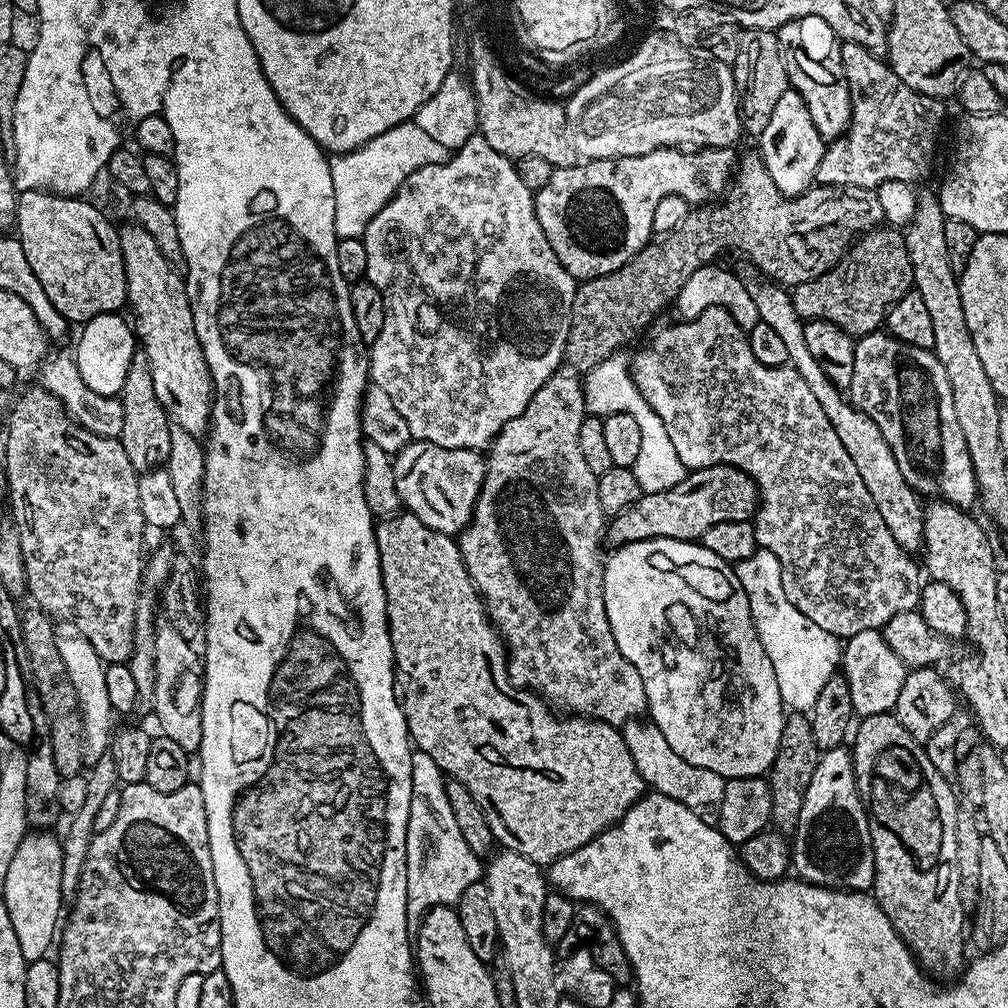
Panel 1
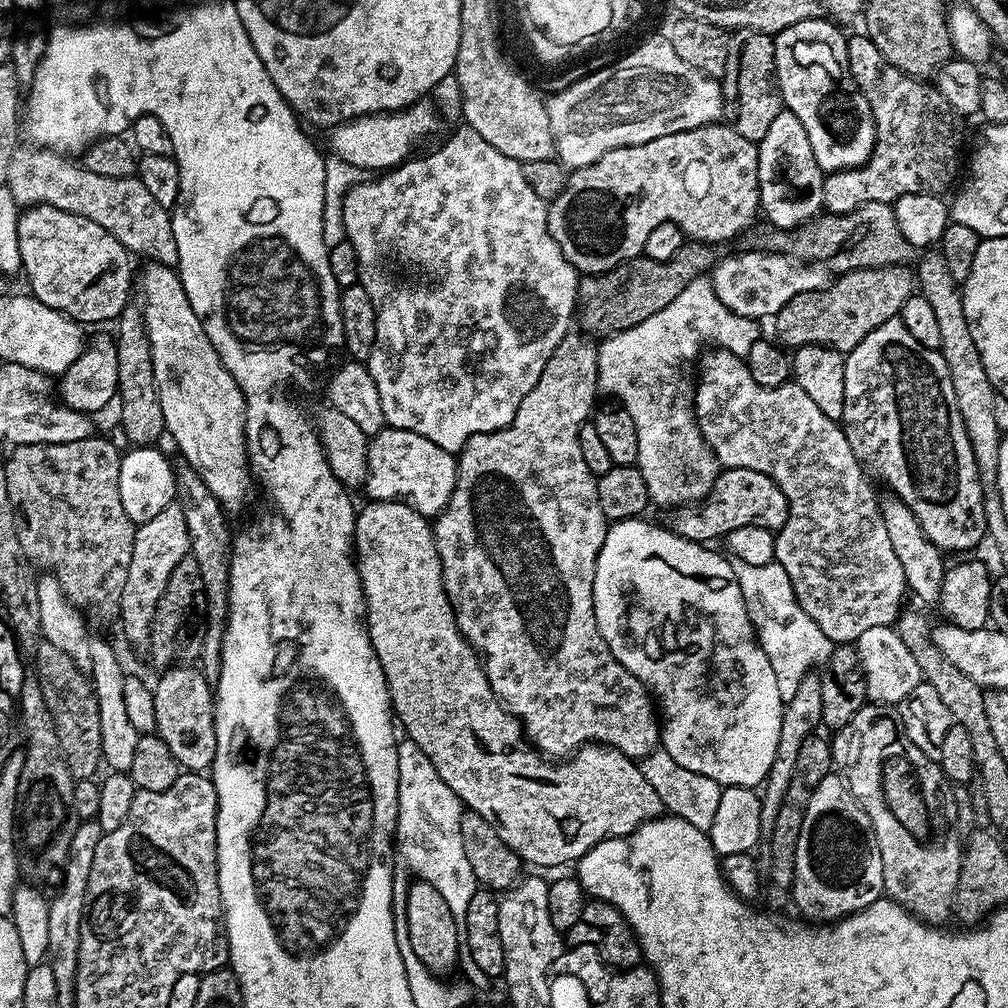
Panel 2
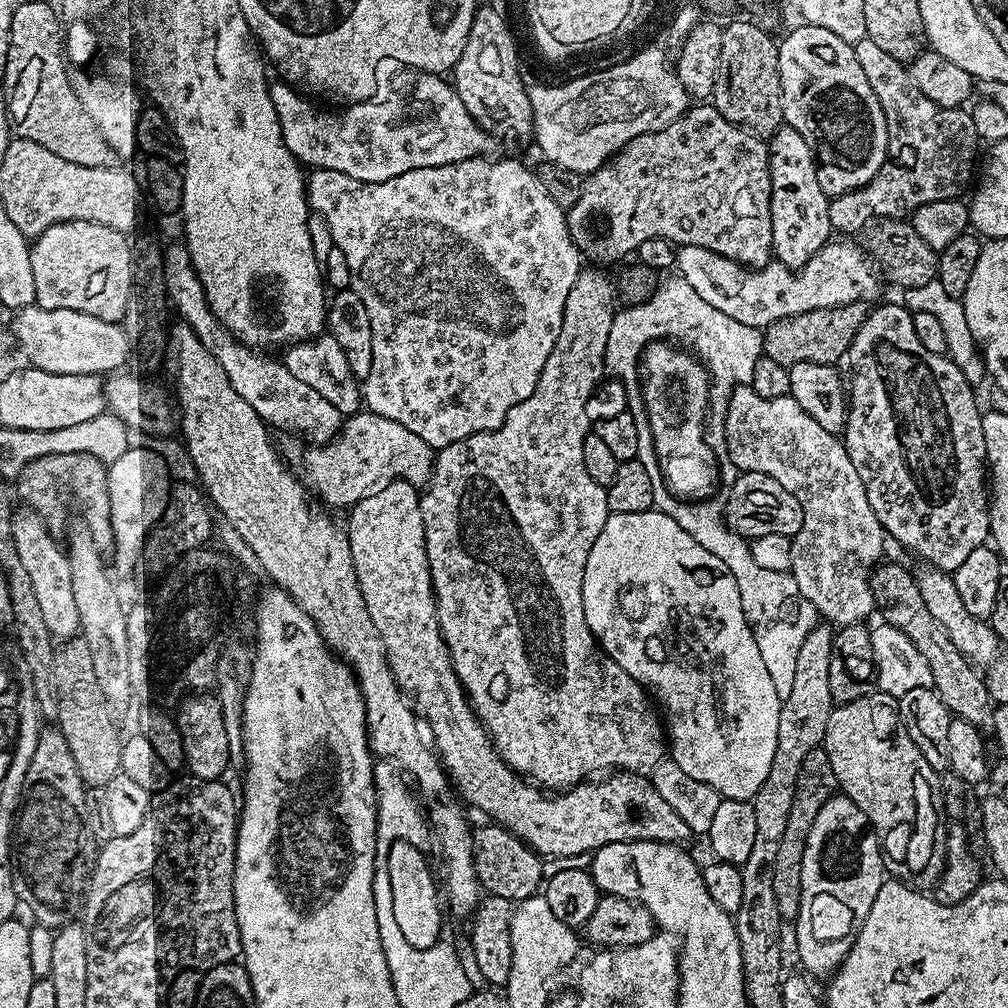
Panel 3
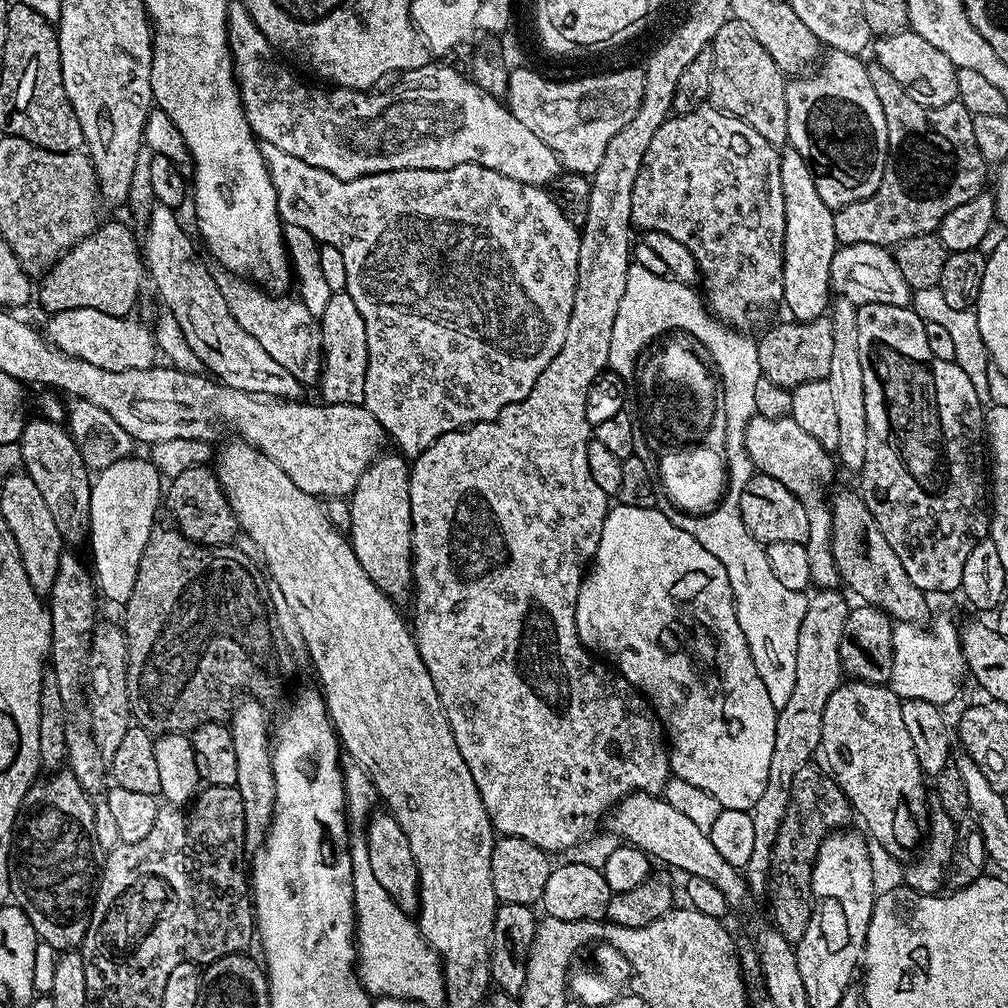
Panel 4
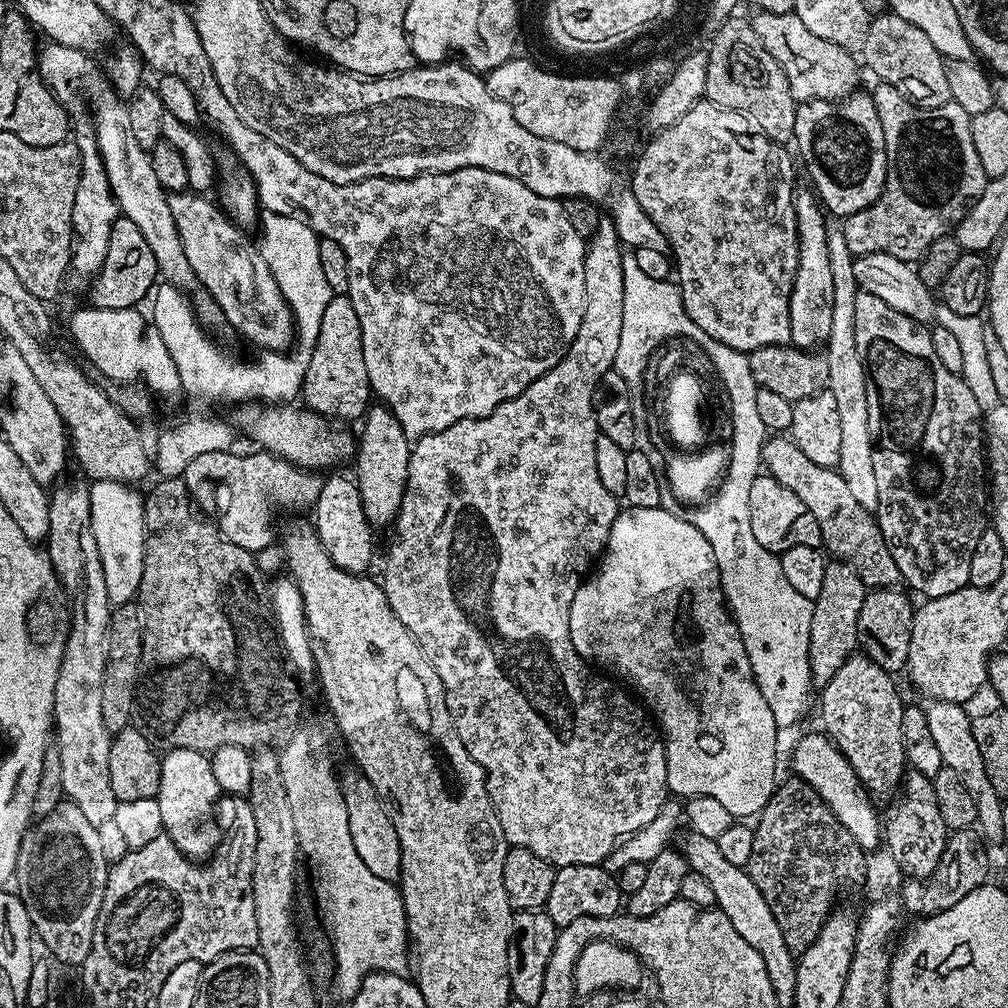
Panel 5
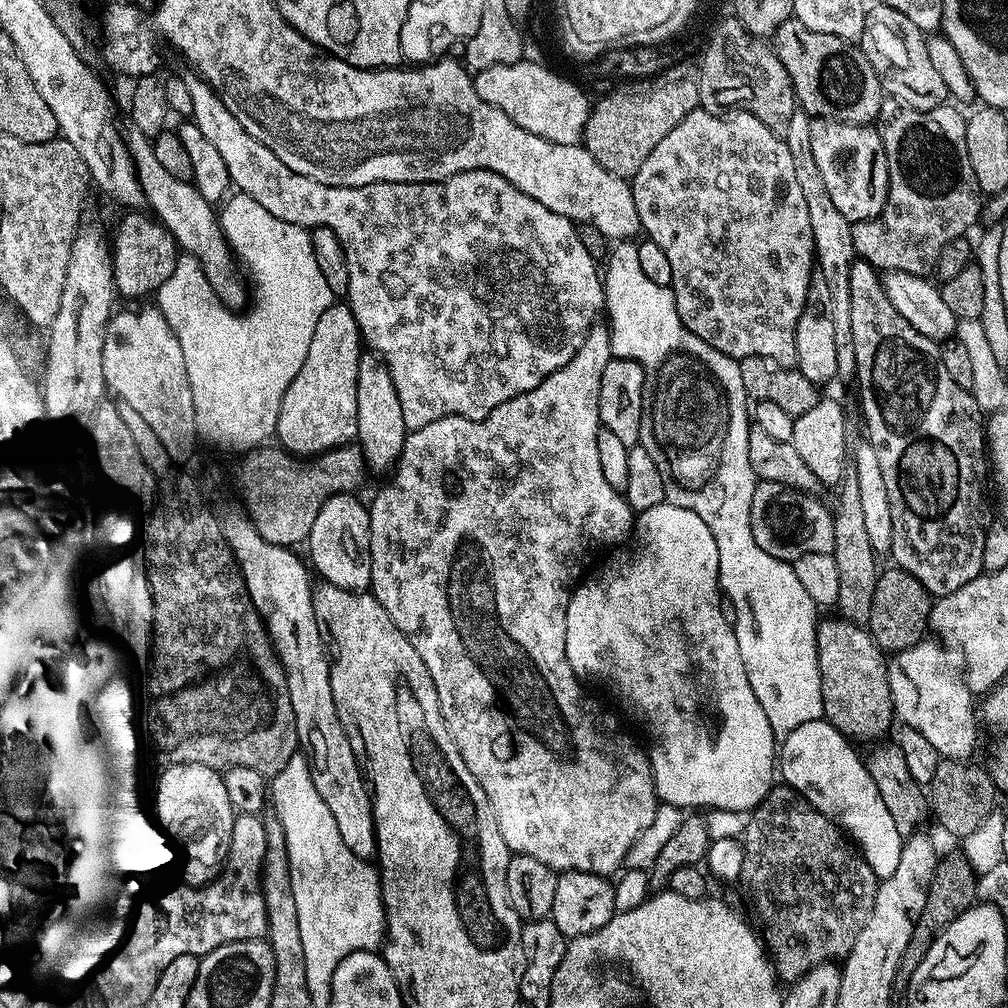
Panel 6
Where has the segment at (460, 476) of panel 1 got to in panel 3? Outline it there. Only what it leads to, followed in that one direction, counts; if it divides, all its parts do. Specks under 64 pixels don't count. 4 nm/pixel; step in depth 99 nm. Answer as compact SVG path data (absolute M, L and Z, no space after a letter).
M367 410L355 412L341 423L340 431L326 444L309 447L304 456L307 487L336 508L349 506L391 480L427 485L432 476L434 449L399 422L390 422Z

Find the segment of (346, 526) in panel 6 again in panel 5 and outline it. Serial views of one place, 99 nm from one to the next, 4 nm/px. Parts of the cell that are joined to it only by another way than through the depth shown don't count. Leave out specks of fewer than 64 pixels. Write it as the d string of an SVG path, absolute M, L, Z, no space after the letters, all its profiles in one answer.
M332 476L324 480L322 490L312 507L312 525L327 550L328 557L344 572L361 575L367 573L372 562L371 524L362 507L360 488L351 477Z

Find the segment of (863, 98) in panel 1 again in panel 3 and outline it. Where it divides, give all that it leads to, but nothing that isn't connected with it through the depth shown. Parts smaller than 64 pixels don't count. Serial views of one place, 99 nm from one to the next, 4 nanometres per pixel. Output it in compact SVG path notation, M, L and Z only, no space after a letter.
M865 38L856 42L854 47L858 62L866 73L866 82L870 82L870 90L874 90L874 98L878 98L878 106L882 106L882 114L886 118L888 157L878 174L874 174L874 178L866 182L866 186L829 199L830 226L836 234L860 231L863 233L873 222L908 218L927 203L959 197L960 191L967 186L968 179L972 176L978 147L971 111L963 107L947 108L938 106L938 102L930 102L930 98L926 98L926 94L922 94L914 86L911 71L901 61L886 54L886 50L880 49L874 41Z

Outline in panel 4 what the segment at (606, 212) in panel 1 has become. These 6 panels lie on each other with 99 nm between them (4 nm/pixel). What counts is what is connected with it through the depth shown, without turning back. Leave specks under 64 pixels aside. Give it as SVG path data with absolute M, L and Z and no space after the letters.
M701 106L692 112L681 112L669 115L668 121L658 126L658 134L650 142L650 150L646 150L646 158L642 162L642 170L638 170L638 182L634 182L636 196L632 200L632 222L637 229L644 232L661 232L670 234L674 242L682 242L690 254L694 254L699 275L712 276L712 285L706 292L706 304L717 320L723 320L729 328L737 330L759 329L769 323L768 315L784 302L782 290L782 270L784 269L784 239L786 238L786 206L782 198L782 170L780 169L781 149L777 145L766 142L758 130L754 130L746 122L728 116L711 106Z

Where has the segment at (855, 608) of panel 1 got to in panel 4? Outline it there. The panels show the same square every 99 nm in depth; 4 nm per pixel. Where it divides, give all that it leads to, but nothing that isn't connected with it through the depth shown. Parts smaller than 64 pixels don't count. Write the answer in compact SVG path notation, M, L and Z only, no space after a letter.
M755 415L746 426L743 437L744 449L753 469L782 482L786 490L799 498L806 510L806 518L810 518L810 534L806 547L810 558L812 584L820 588L836 588L838 577L832 557L832 509L826 499L826 492L824 496L824 487L835 478L836 468L838 469L833 453L823 448L818 438L810 438L810 434L806 434L806 430L802 430L802 426L798 426L798 422L794 422L791 416L771 420Z

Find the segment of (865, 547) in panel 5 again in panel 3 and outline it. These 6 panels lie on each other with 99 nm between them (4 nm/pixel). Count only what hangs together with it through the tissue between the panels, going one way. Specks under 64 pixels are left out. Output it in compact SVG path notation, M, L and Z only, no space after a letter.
M881 563L872 569L872 593L876 599L875 611L880 612L879 619L885 624L894 626L918 646L918 654L926 658L930 666L932 687L936 689L942 702L946 702L953 717L970 722L970 726L981 730L991 730L994 726L994 701L988 692L988 681L980 676L972 661L960 653L958 646L950 642L950 634L942 630L942 625L930 615L926 601L922 599L922 590L918 590L915 575L907 572L900 564Z

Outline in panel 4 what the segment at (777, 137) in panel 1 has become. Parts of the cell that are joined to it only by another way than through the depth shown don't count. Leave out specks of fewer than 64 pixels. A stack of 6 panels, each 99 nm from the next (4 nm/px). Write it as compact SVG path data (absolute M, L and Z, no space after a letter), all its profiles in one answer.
M785 147L780 153L782 170L782 198L786 206L786 238L784 239L784 269L782 270L783 307L793 321L817 320L830 308L832 275L830 266L838 247L834 234L833 209L818 198L818 186L814 186L812 165L798 150Z

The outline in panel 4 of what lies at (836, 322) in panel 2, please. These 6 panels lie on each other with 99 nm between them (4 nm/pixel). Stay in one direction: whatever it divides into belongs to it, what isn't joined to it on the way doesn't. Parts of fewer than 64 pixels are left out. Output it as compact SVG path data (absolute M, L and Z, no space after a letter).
M822 315L817 320L787 323L773 323L759 333L761 336L756 340L756 349L760 374L770 378L770 382L778 382L778 386L789 390L802 386L802 382L827 380L830 374L830 358L834 355L834 330L831 319Z

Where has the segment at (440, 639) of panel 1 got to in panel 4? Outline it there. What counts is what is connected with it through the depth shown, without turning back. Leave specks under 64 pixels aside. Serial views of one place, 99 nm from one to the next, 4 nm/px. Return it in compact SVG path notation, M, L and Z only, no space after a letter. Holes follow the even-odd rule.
M381 454L358 478L358 486L352 491L349 503L350 522L346 535L352 541L352 549L370 582L374 582L393 601L400 602L409 595L412 587L412 515L410 514L410 464L403 455ZM632 792L625 800L620 801L606 817L607 831L620 837L625 845L641 848L653 861L661 860L669 869L677 868L685 877L697 876L714 882L722 894L726 894L729 909L736 910L750 900L748 884L741 869L730 866L722 854L710 842L707 832L698 830L670 802L660 796L651 796L648 792Z

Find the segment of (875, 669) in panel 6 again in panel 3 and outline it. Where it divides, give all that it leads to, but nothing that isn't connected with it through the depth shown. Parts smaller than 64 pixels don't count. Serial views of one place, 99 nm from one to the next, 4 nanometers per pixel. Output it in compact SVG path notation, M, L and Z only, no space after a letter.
M877 690L871 692L868 696L858 698L854 702L835 705L830 714L830 722L826 722L826 734L824 735L822 747L830 758L830 766L834 766L834 774L836 775L839 791L851 798L863 810L870 823L872 823L872 828L875 830L876 836L880 839L880 851L884 853L885 873L889 877L903 880L909 886L924 886L920 884L928 884L928 886L935 885L936 881L944 873L944 859L948 857L946 854L946 838L948 837L948 833L946 831L945 821L940 821L942 808L938 803L938 774L932 769L930 762L926 762L926 758L922 758L922 750L918 750L918 746L914 746L914 738L910 738L910 734L906 734L906 726L900 721L900 706L897 697Z

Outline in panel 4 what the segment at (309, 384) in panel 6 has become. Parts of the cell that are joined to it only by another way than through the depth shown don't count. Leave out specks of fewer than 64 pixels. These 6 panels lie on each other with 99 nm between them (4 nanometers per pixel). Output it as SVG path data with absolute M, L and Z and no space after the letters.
M345 290L334 292L326 310L318 317L322 330L322 350L324 367L320 373L318 389L326 404L363 404L366 390L366 366L368 365L368 347L366 346L366 322L354 306L354 298Z

